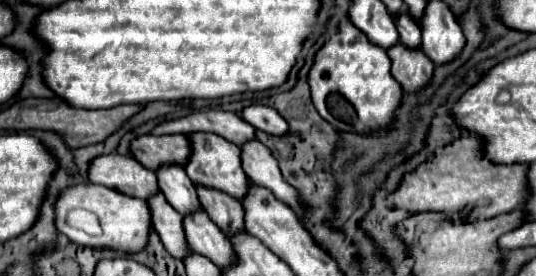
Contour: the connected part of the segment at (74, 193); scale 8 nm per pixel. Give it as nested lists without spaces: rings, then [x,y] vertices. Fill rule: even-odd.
[[[75,185],[61,193],[57,205],[57,229],[69,237],[69,241],[87,245],[87,247],[99,247],[99,249],[113,249],[123,253],[139,253],[149,245],[149,233],[151,233],[151,209],[145,199],[127,197],[115,189],[107,189],[101,185]],[[73,209],[87,209],[99,217],[99,223],[103,227],[103,235],[93,237],[87,233],[81,233],[67,225],[67,213]]]

